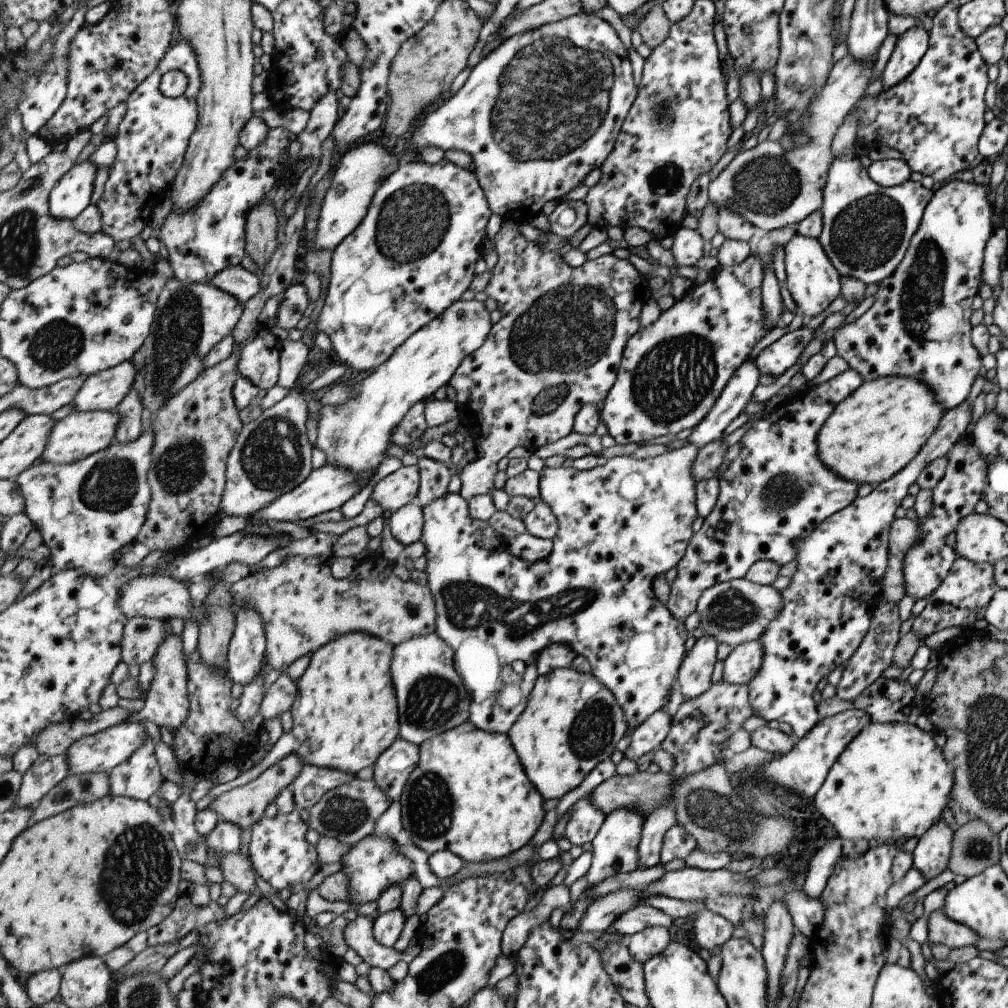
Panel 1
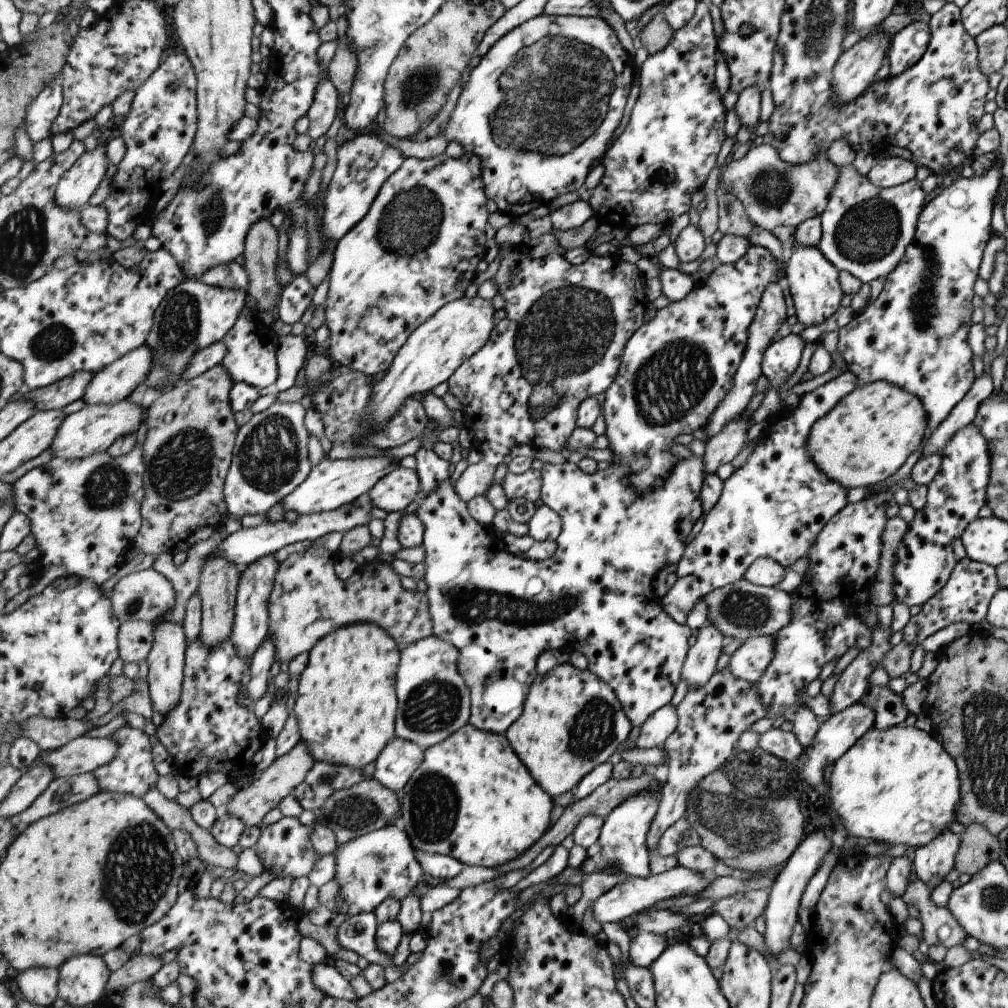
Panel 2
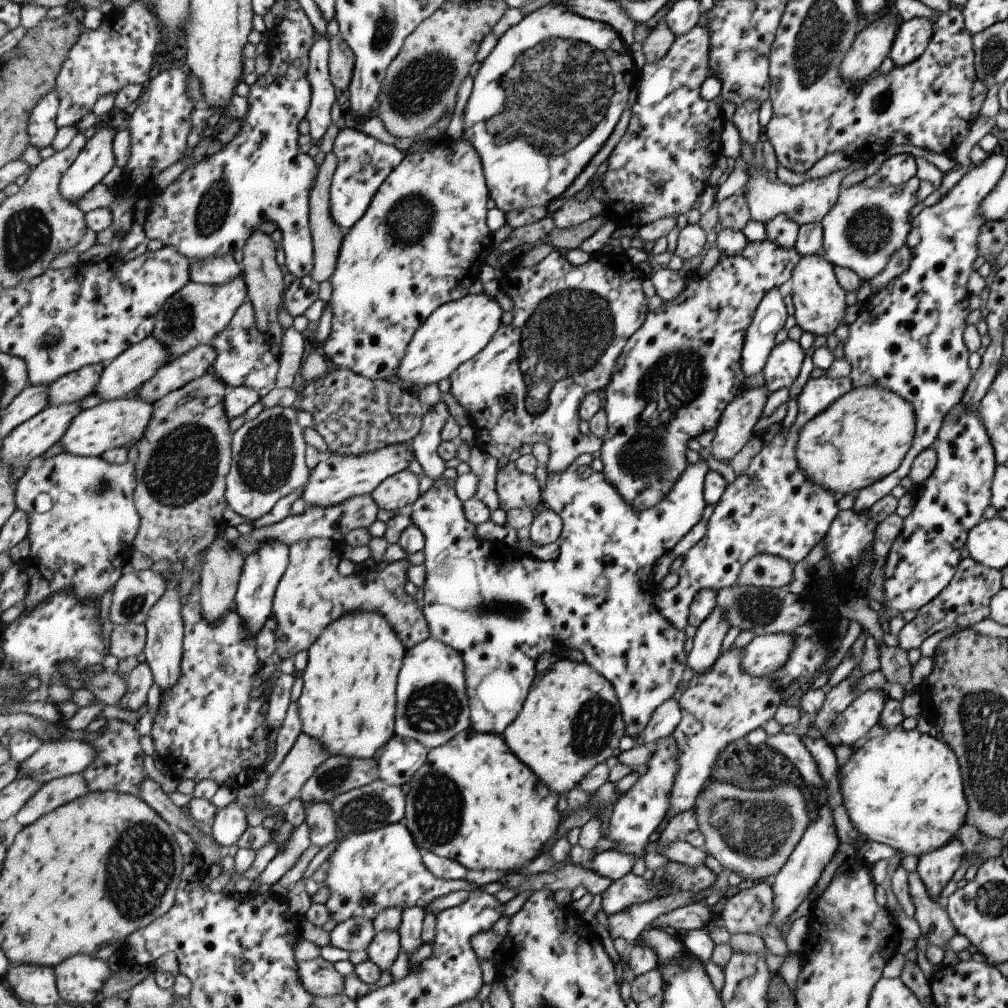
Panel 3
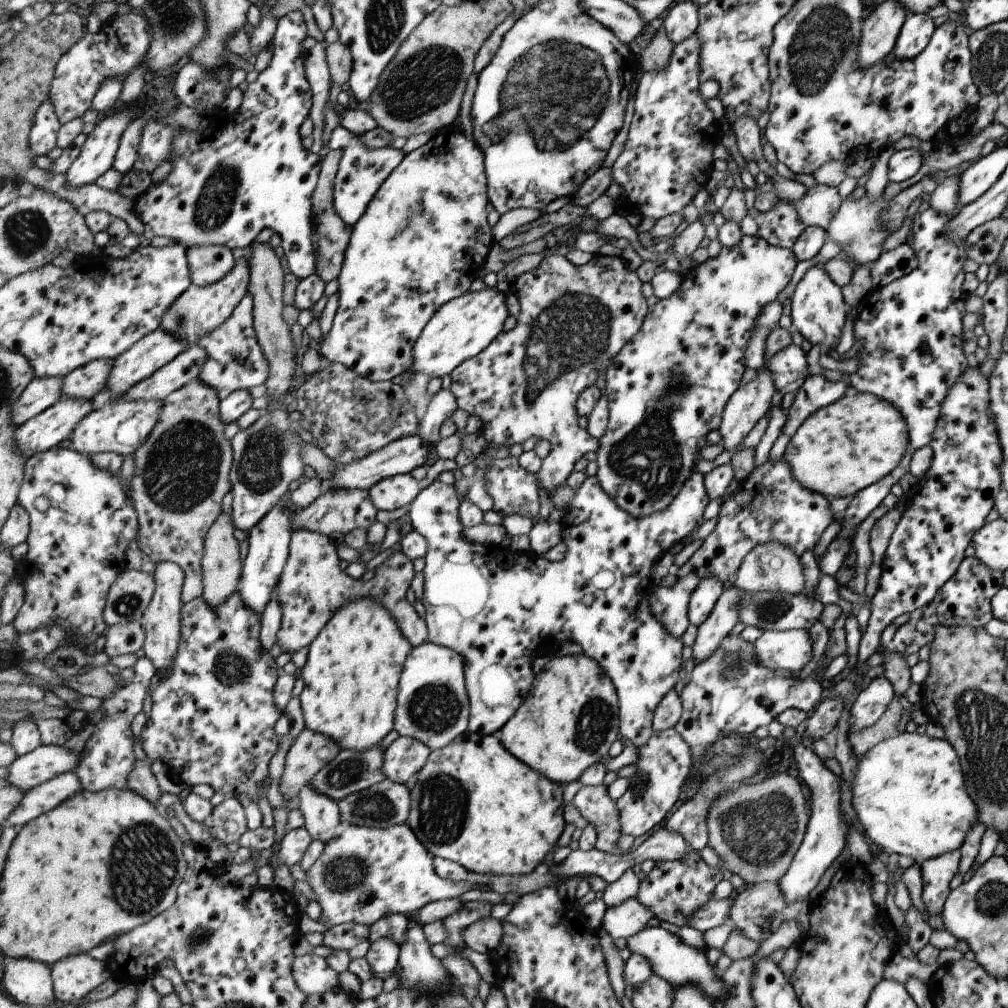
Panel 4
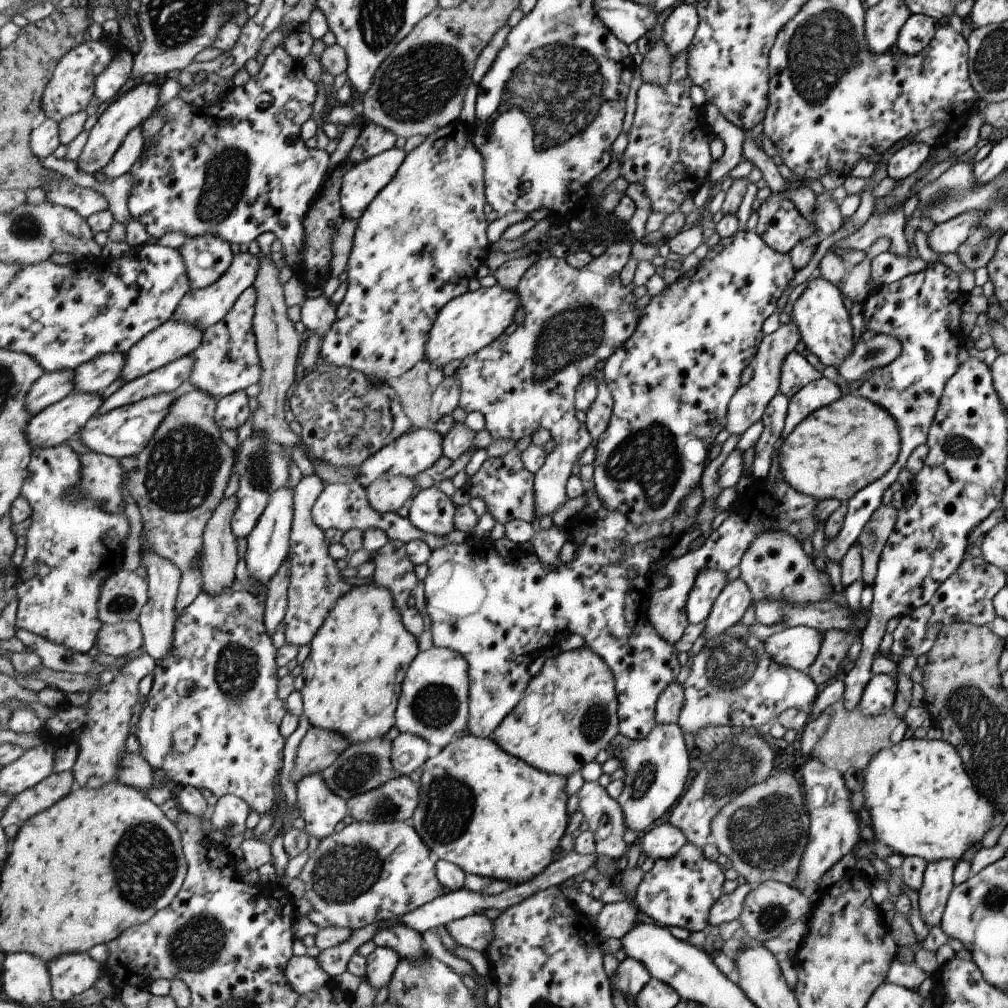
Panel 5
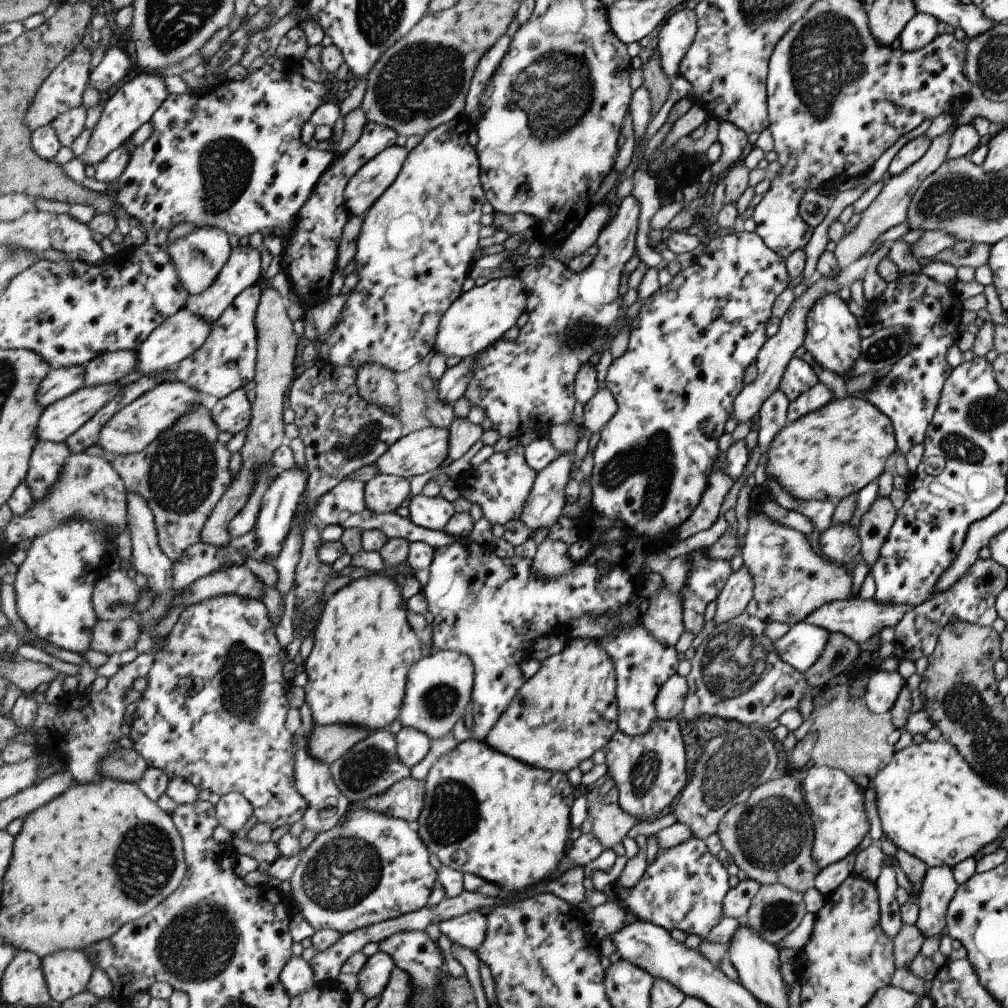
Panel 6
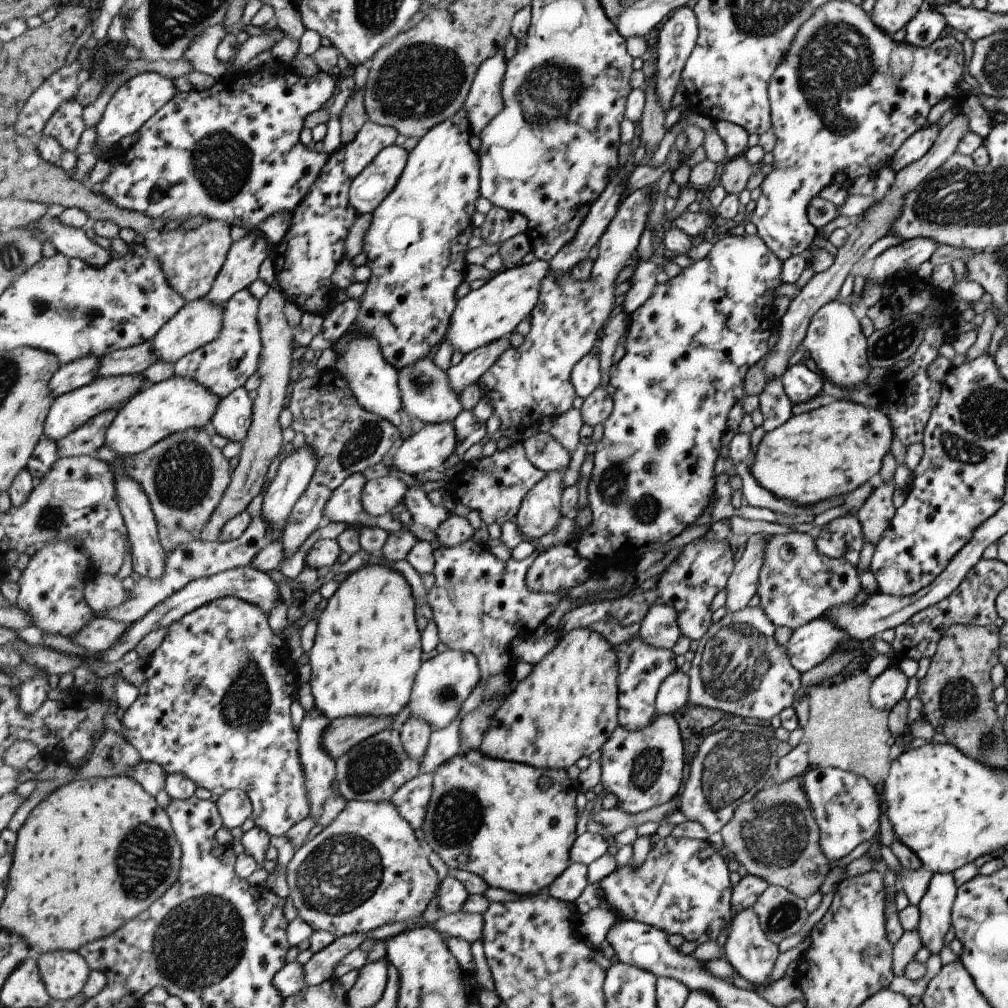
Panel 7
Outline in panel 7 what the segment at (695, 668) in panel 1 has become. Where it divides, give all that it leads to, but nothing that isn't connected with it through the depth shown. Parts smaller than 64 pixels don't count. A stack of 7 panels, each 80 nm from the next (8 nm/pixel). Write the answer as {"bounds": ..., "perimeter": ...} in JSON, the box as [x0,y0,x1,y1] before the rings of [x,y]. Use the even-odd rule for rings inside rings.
{"bounds":[723,534,764,614],"perimeter":[[[764,534],[747,535],[745,550],[741,558],[734,563],[733,571],[726,581],[725,602],[723,607],[727,614],[746,607],[757,589],[757,574],[763,560]]]}

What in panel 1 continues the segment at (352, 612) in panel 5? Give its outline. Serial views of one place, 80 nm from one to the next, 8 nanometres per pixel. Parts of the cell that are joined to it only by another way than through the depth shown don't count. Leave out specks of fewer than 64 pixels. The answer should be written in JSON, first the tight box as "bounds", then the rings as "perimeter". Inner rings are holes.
{"bounds":[290,632,402,776],"perimeter":[[[351,632],[329,642],[312,655],[309,669],[297,683],[297,699],[290,711],[294,723],[291,731],[299,743],[297,754],[303,762],[356,776],[363,768],[375,766],[398,738],[402,738],[395,684],[391,676],[394,649],[391,642],[379,636],[367,632]]]}

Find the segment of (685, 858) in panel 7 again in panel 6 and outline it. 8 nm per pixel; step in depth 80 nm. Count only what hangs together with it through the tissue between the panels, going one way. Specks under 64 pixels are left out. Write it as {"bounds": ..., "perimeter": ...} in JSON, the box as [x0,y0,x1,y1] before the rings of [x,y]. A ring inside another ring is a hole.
{"bounds":[610,838,729,940],"perimeter":[[[691,838],[679,844],[679,846],[669,848],[669,850],[663,850],[663,848],[658,850],[655,860],[649,866],[647,865],[644,875],[636,886],[625,888],[625,886],[619,884],[619,886],[616,886],[616,892],[610,892],[613,897],[624,903],[633,919],[640,919],[658,925],[669,932],[679,930],[686,936],[695,934],[702,940],[709,934],[709,930],[719,924],[719,920],[723,919],[721,900],[729,890],[725,864],[721,864],[716,856],[711,856],[711,852],[707,850],[704,840]]]}

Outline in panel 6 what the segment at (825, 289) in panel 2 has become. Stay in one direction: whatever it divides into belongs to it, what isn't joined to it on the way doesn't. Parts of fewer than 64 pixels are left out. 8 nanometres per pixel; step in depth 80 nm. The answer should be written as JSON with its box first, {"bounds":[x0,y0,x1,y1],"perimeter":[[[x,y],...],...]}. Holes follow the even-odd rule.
{"bounds":[802,293,860,382],"perimeter":[[[835,293],[825,294],[813,302],[805,314],[805,335],[802,346],[824,371],[833,372],[847,382],[853,362],[859,358],[860,337],[856,318]]]}

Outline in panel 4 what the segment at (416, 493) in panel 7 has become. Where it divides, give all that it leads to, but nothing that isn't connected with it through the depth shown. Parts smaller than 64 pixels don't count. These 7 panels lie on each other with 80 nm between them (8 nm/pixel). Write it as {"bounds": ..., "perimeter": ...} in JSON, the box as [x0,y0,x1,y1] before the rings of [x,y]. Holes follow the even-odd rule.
{"bounds":[409,469,707,748],"perimeter":[[[695,469],[689,474],[689,478],[683,482],[683,486],[679,488],[679,493],[675,494],[675,498],[669,502],[666,510],[663,512],[653,512],[649,514],[647,518],[633,518],[627,510],[623,510],[615,498],[609,494],[599,478],[594,475],[588,477],[579,486],[574,489],[569,487],[566,482],[563,486],[559,486],[553,494],[549,496],[551,507],[557,508],[560,512],[563,512],[562,524],[565,528],[563,534],[563,543],[567,544],[569,552],[565,556],[565,560],[561,562],[549,561],[541,556],[535,555],[534,552],[527,550],[523,552],[514,551],[512,549],[505,549],[499,545],[487,545],[477,544],[471,542],[463,536],[463,522],[461,522],[461,514],[459,514],[459,508],[461,508],[462,500],[458,495],[457,490],[453,485],[447,485],[439,480],[433,481],[427,488],[422,490],[418,498],[415,498],[415,502],[410,505],[409,517],[414,530],[417,530],[428,541],[428,552],[426,555],[426,565],[424,567],[424,597],[422,602],[425,608],[425,618],[428,625],[429,637],[428,641],[438,643],[440,646],[451,648],[458,651],[459,654],[466,659],[466,688],[470,694],[470,732],[474,734],[483,735],[496,735],[503,729],[503,726],[507,722],[511,721],[511,718],[517,714],[517,710],[521,708],[523,702],[525,702],[531,688],[533,687],[534,680],[536,679],[536,673],[533,671],[535,660],[539,656],[550,656],[555,650],[559,650],[560,645],[567,642],[575,642],[582,648],[582,652],[585,656],[589,656],[591,660],[595,660],[599,666],[605,670],[607,676],[614,682],[614,686],[618,690],[618,696],[620,701],[620,719],[621,735],[631,740],[638,748],[647,745],[647,740],[653,733],[651,730],[651,720],[653,713],[657,709],[659,702],[671,692],[671,688],[675,686],[677,682],[677,672],[679,672],[679,664],[681,664],[681,638],[675,638],[669,631],[665,630],[659,620],[655,616],[651,616],[653,612],[649,612],[649,606],[647,606],[647,572],[651,570],[651,566],[659,560],[659,556],[663,552],[669,552],[669,550],[679,541],[689,535],[693,528],[697,527],[697,524],[701,524],[701,514],[703,514],[703,508],[707,504],[706,490],[703,490],[703,476]]]}

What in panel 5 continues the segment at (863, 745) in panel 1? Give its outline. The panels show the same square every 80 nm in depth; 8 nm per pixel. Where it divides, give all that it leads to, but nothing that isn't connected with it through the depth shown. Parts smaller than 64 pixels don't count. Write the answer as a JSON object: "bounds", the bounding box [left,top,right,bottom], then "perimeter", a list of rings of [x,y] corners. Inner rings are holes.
{"bounds":[861,739,1002,863],"perimeter":[[[902,739],[897,744],[879,750],[862,774],[861,806],[867,810],[873,840],[876,848],[890,850],[900,856],[921,858],[925,863],[951,858],[958,862],[967,848],[981,838],[998,823],[1002,813],[977,794],[971,780],[963,772],[956,749],[940,740]]]}

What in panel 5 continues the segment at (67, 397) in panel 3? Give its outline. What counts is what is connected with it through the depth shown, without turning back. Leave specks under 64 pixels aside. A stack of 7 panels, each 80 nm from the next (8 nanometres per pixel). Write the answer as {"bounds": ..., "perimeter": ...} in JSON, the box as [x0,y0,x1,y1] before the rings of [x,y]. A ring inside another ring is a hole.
{"bounds":[75,354,127,394],"perimeter":[[[107,354],[87,362],[75,371],[75,391],[85,394],[101,394],[109,388],[125,368],[127,354]]]}

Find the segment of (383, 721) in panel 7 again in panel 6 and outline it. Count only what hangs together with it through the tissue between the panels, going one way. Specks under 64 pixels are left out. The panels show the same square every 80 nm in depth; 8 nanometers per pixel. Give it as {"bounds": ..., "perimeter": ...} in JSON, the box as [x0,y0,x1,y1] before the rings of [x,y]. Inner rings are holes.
{"bounds":[309,724,369,765],"perimeter":[[[347,724],[315,725],[309,737],[309,754],[331,765],[342,758],[355,744],[368,738],[369,732],[361,726]]]}

